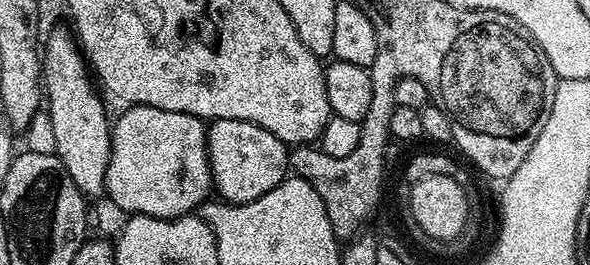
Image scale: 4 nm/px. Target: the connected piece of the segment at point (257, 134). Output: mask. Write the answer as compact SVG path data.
M215 119L206 129L206 152L210 158L210 172L214 178L213 190L219 195L219 200L227 204L247 203L256 201L256 197L264 197L288 175L288 147L281 143L268 129L260 129L260 125L235 119Z

